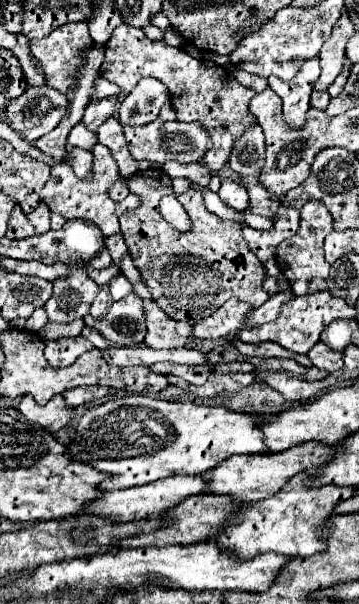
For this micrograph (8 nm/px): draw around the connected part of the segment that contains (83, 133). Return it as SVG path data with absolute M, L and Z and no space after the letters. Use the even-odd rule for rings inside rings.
M79 123L79 125L75 125L75 127L71 129L67 143L69 143L71 147L93 149L93 145L97 143L97 135L95 135L95 133L91 133L83 123Z

